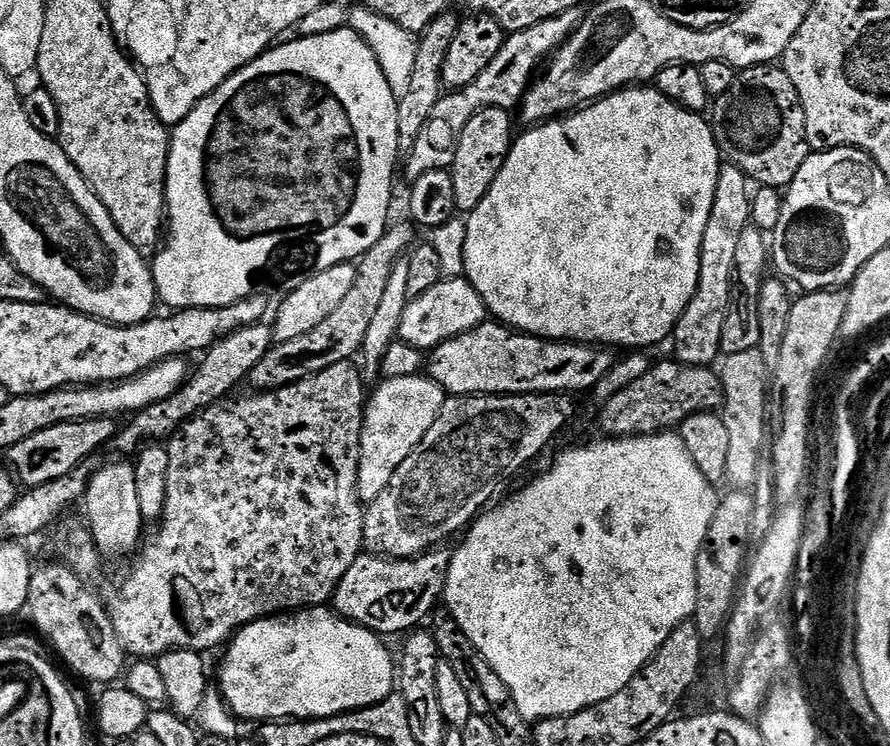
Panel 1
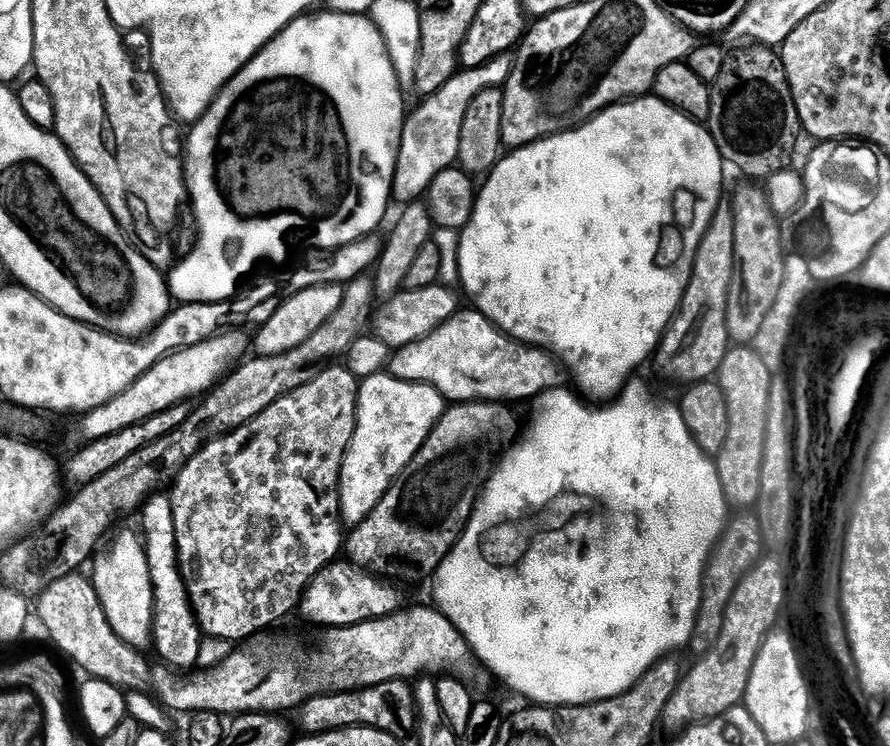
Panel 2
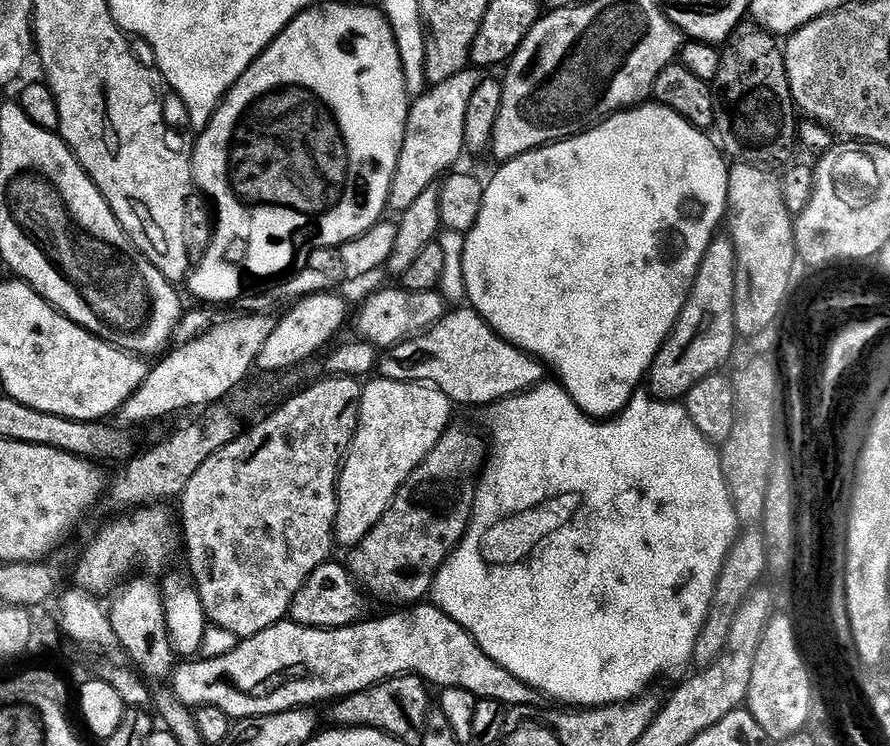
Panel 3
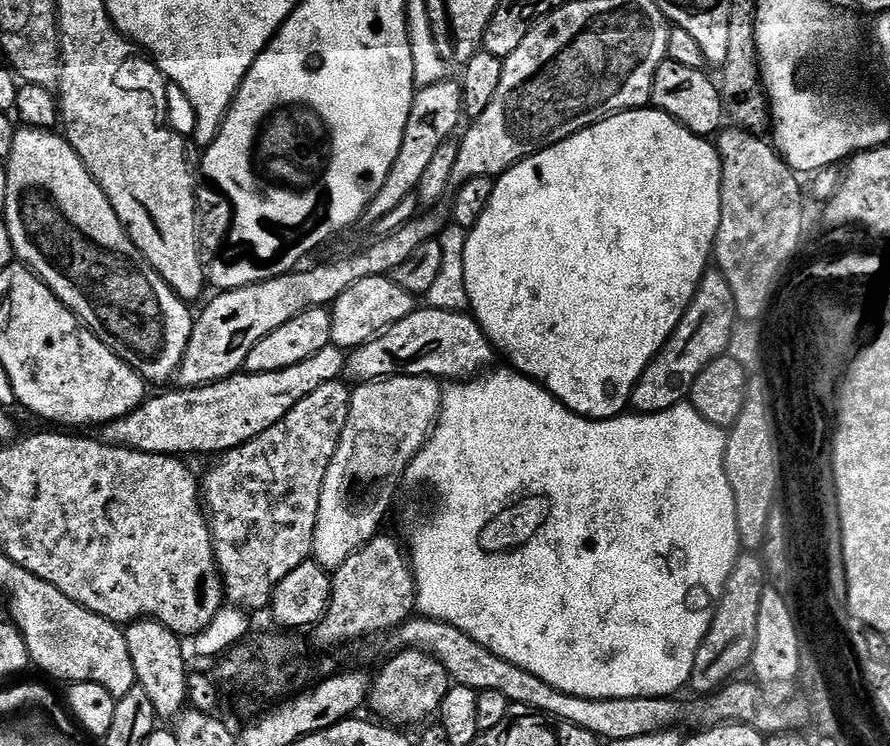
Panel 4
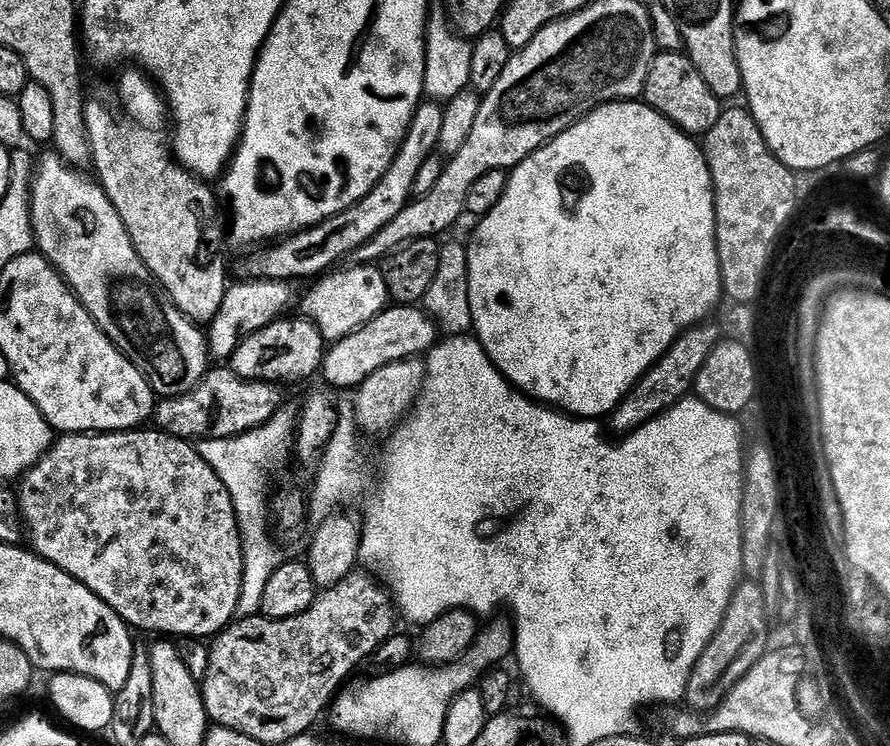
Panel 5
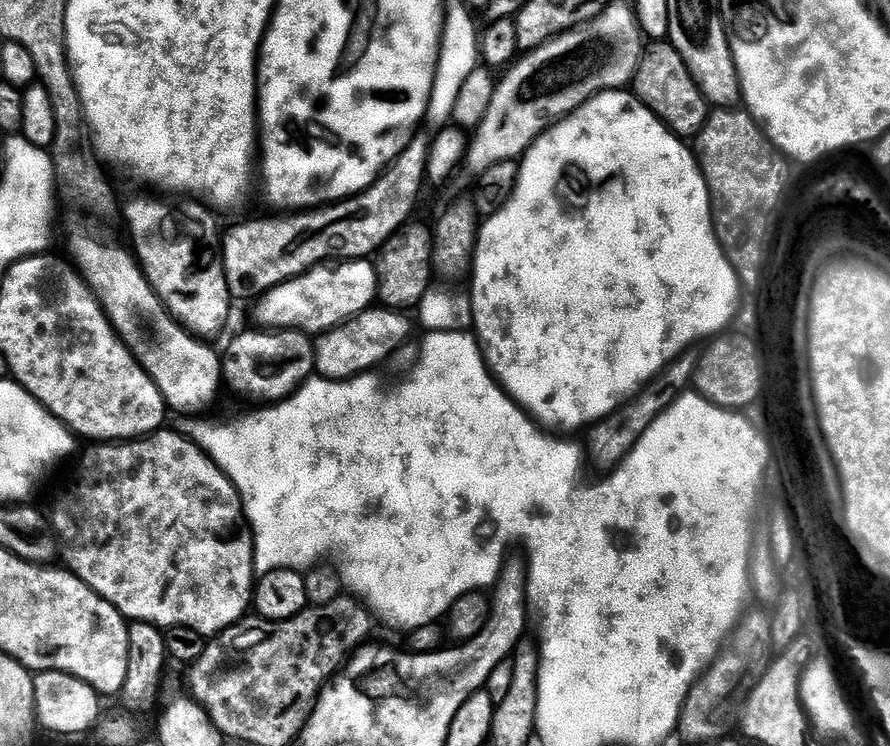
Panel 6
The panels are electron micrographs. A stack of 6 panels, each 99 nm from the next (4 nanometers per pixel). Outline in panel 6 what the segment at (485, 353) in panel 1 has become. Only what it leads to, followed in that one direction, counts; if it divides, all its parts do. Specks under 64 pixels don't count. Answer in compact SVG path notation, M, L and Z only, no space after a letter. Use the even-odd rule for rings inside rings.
M373 306L366 312L352 316L345 324L321 332L314 340L314 368L325 380L350 380L368 374L375 364L380 364L395 348L404 344L408 336L407 315L383 306Z

